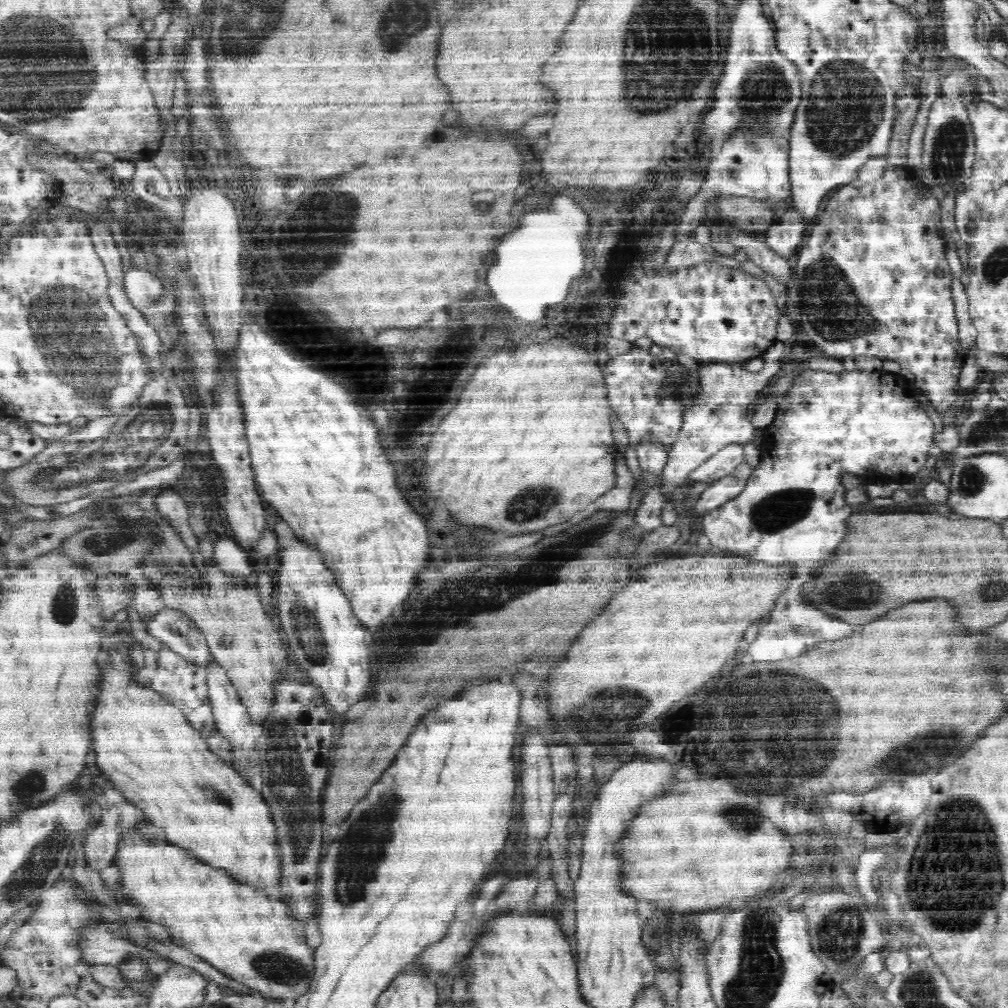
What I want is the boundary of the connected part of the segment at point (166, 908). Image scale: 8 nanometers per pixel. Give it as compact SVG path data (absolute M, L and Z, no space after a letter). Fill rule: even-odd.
M130 830L124 840L118 844L118 865L120 865L120 871L122 871L122 879L124 879L124 893L130 893L132 901L136 903L136 906L140 906L143 912L143 917L148 918L151 922L157 922L166 926L166 930L169 934L169 941L178 946L183 946L186 949L192 951L198 956L202 956L204 959L208 959L214 967L228 973L230 977L252 987L256 994L264 996L267 999L274 1000L278 998L286 1000L286 998L298 999L300 996L304 996L310 992L312 988L312 982L316 978L316 948L310 946L306 942L306 936L308 936L308 928L306 928L306 919L300 919L300 917L294 916L294 907L284 899L274 900L274 898L265 895L264 891L256 889L246 884L238 883L234 879L230 878L223 870L214 868L209 864L198 861L193 858L186 850L167 842L156 842L156 844L149 844L145 842Z

